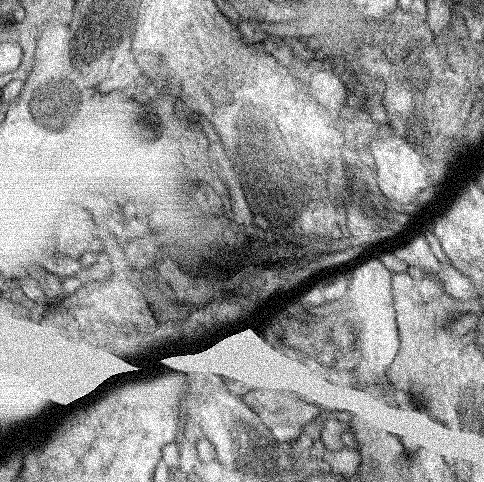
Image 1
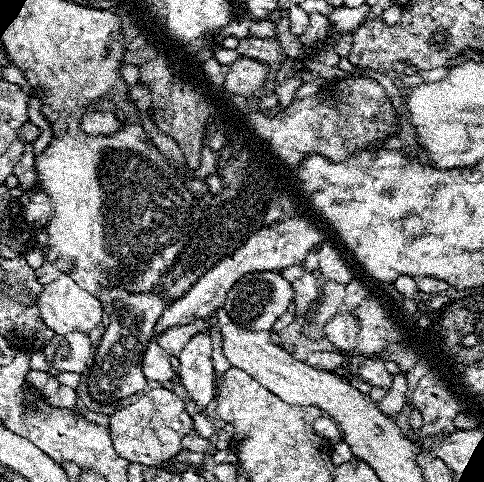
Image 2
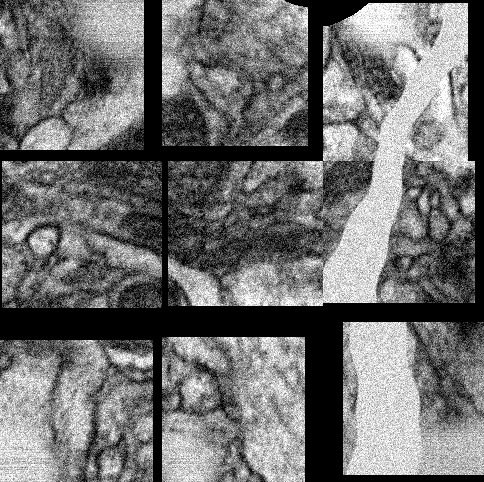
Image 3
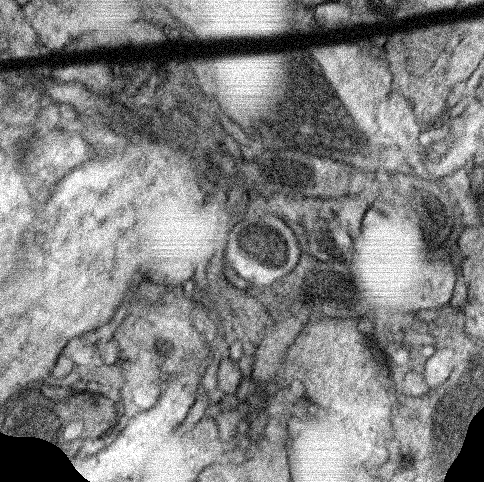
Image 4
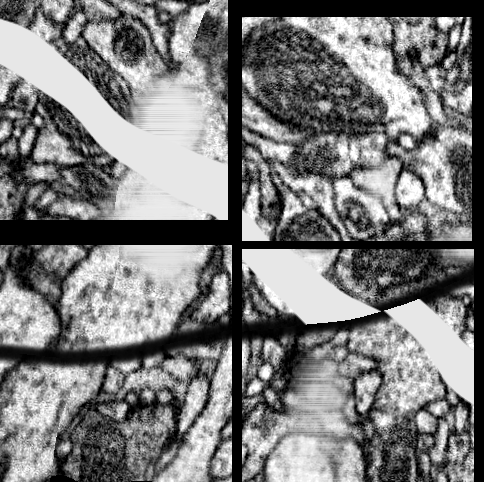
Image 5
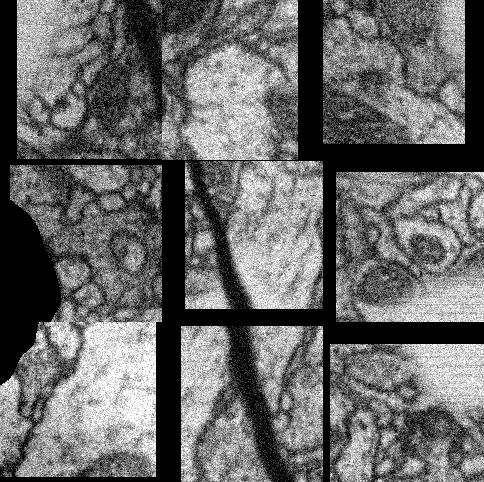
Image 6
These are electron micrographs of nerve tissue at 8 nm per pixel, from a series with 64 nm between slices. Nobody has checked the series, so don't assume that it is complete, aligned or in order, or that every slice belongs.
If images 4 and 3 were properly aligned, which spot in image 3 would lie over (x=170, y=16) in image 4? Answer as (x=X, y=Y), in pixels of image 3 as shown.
(x=329, y=108)

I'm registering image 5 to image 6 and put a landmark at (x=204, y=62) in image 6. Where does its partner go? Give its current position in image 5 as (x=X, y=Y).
(x=188, y=13)

